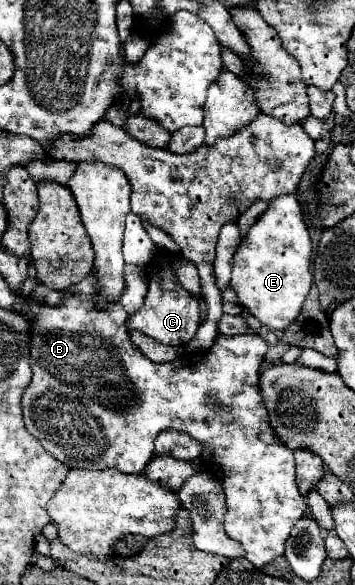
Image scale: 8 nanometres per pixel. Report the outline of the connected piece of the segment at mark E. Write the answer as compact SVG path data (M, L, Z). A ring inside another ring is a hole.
M295 194L277 196L275 200L269 202L269 206L263 200L255 200L239 216L239 230L241 236L245 234L245 230L247 234L243 236L233 256L231 286L221 292L225 306L223 312L241 314L243 310L237 308L237 304L241 304L245 312L255 316L269 330L283 330L299 316L303 300L313 284L313 274L310 269L313 246L309 228L303 222L301 204L297 202ZM231 288L237 292L237 296Z

